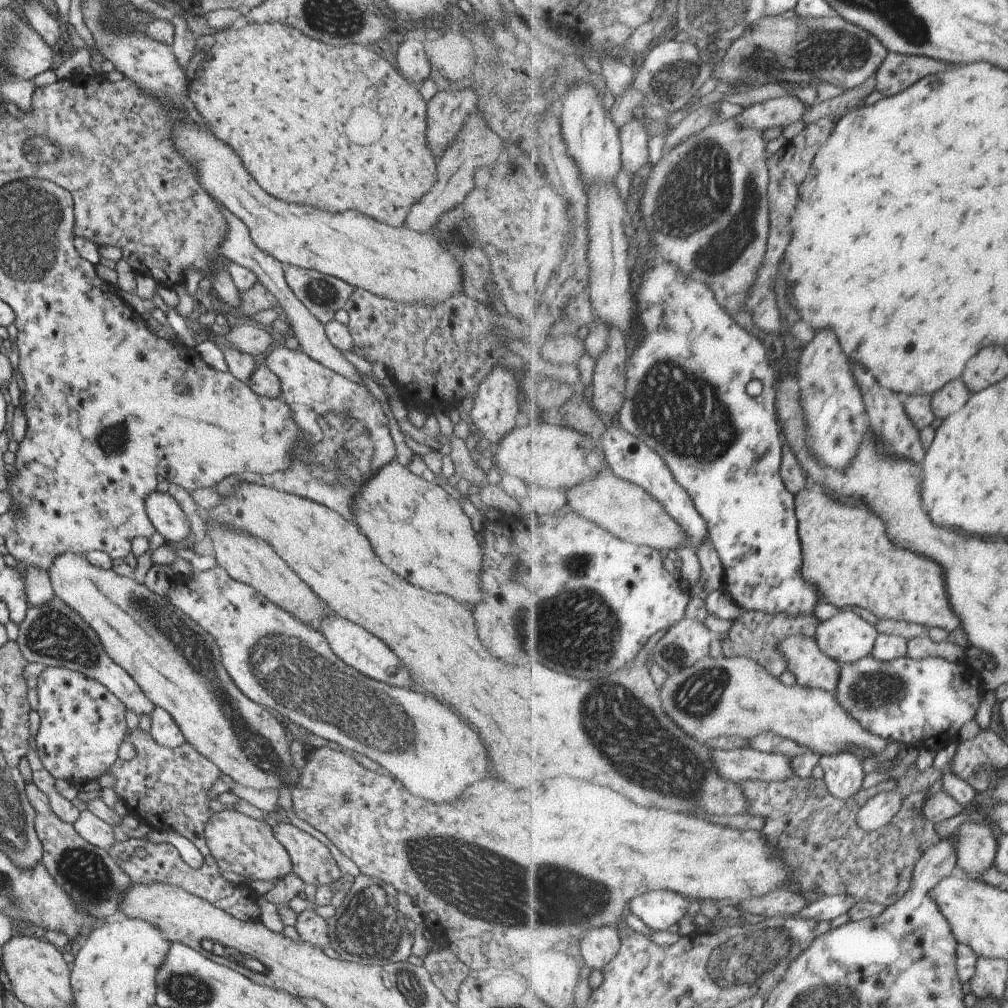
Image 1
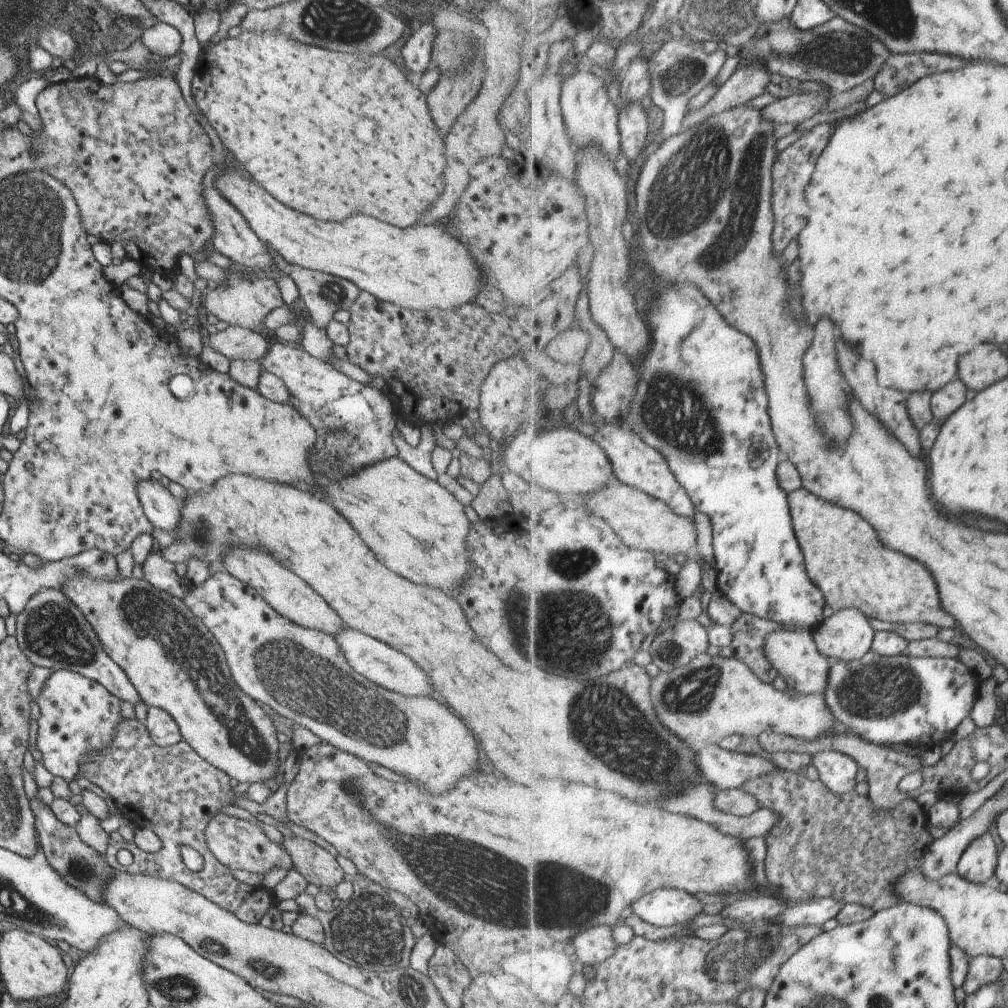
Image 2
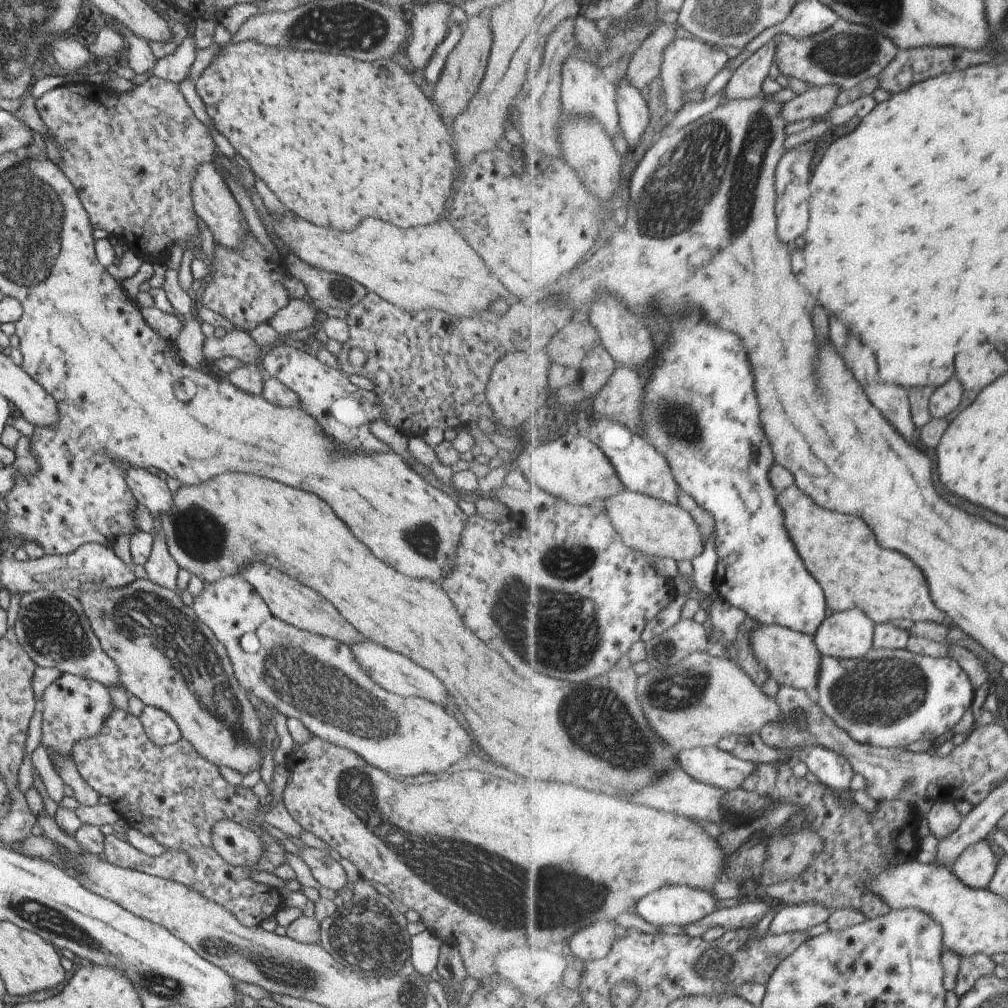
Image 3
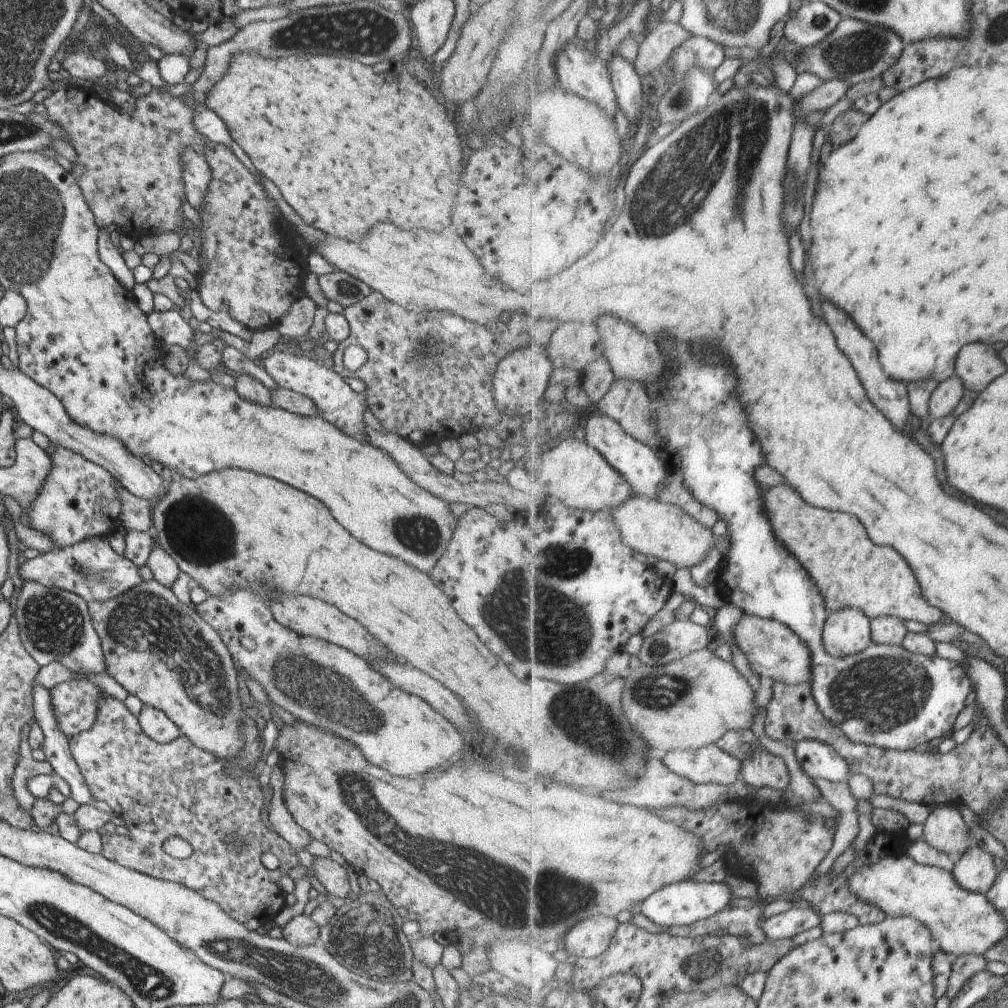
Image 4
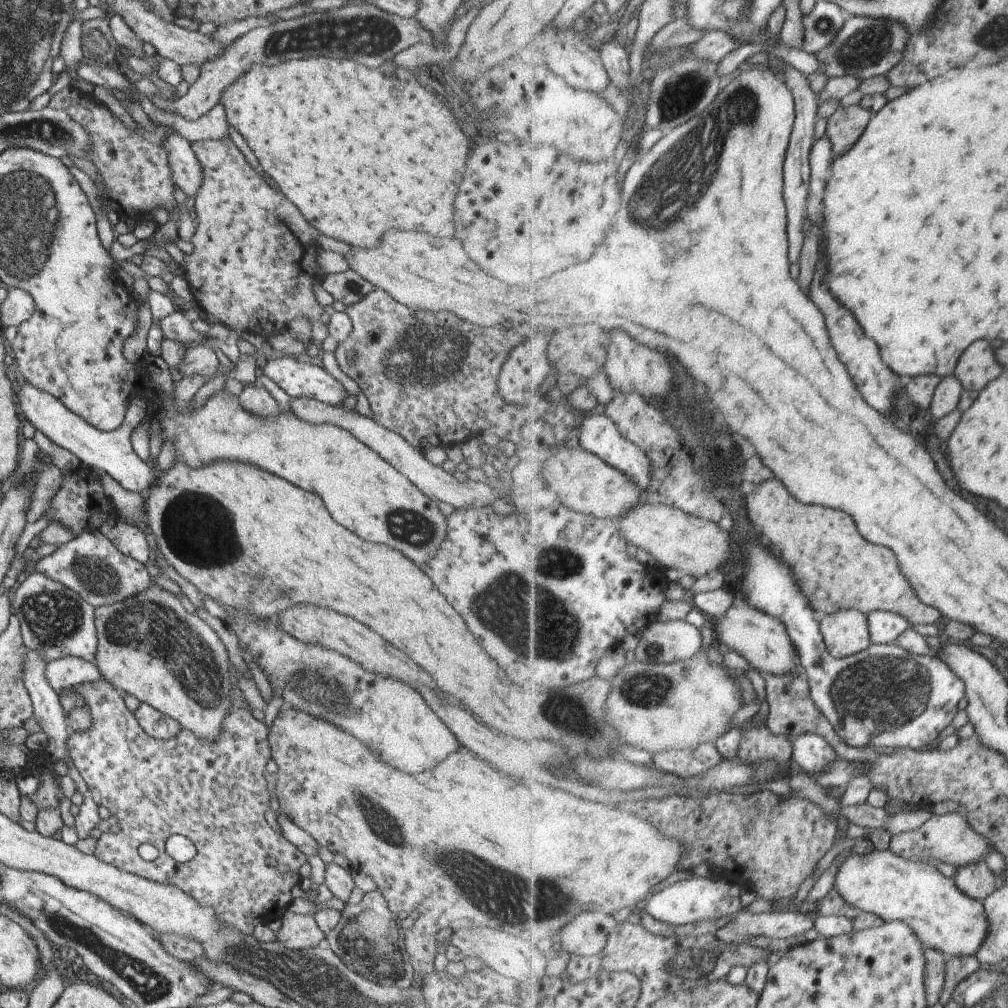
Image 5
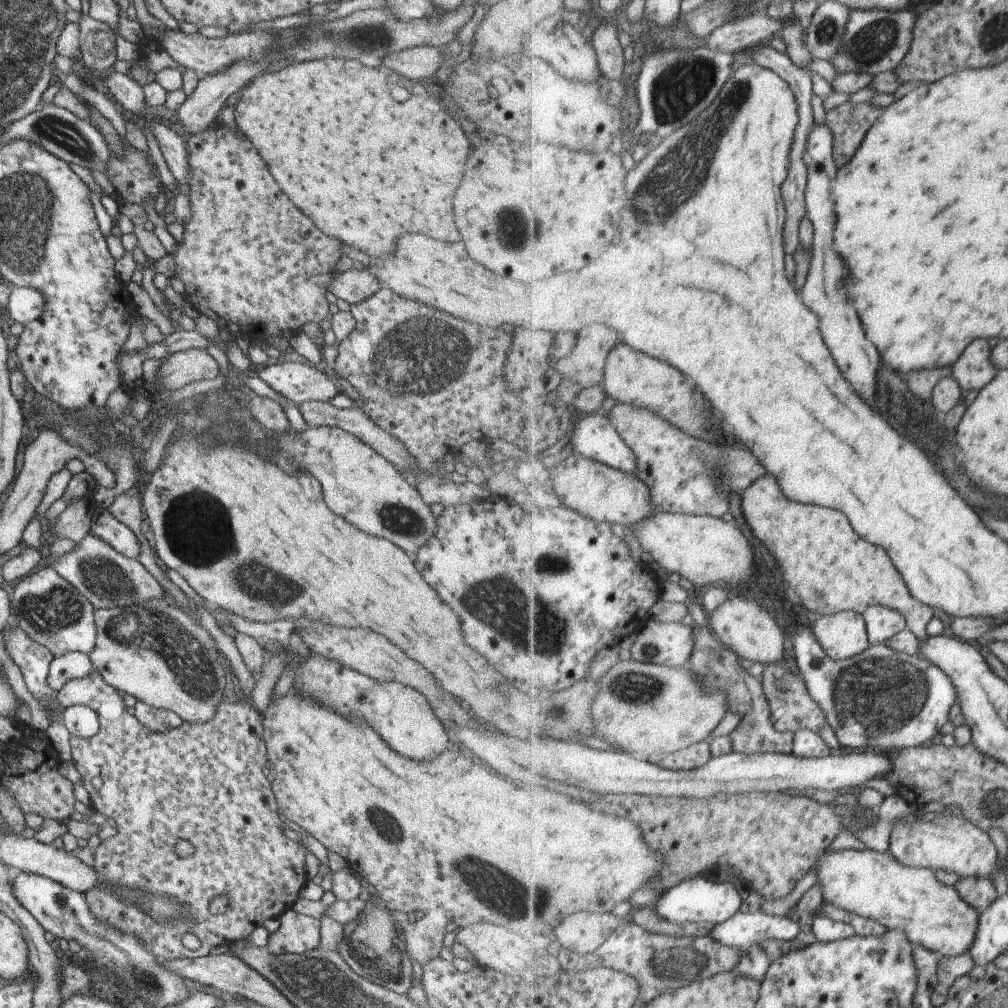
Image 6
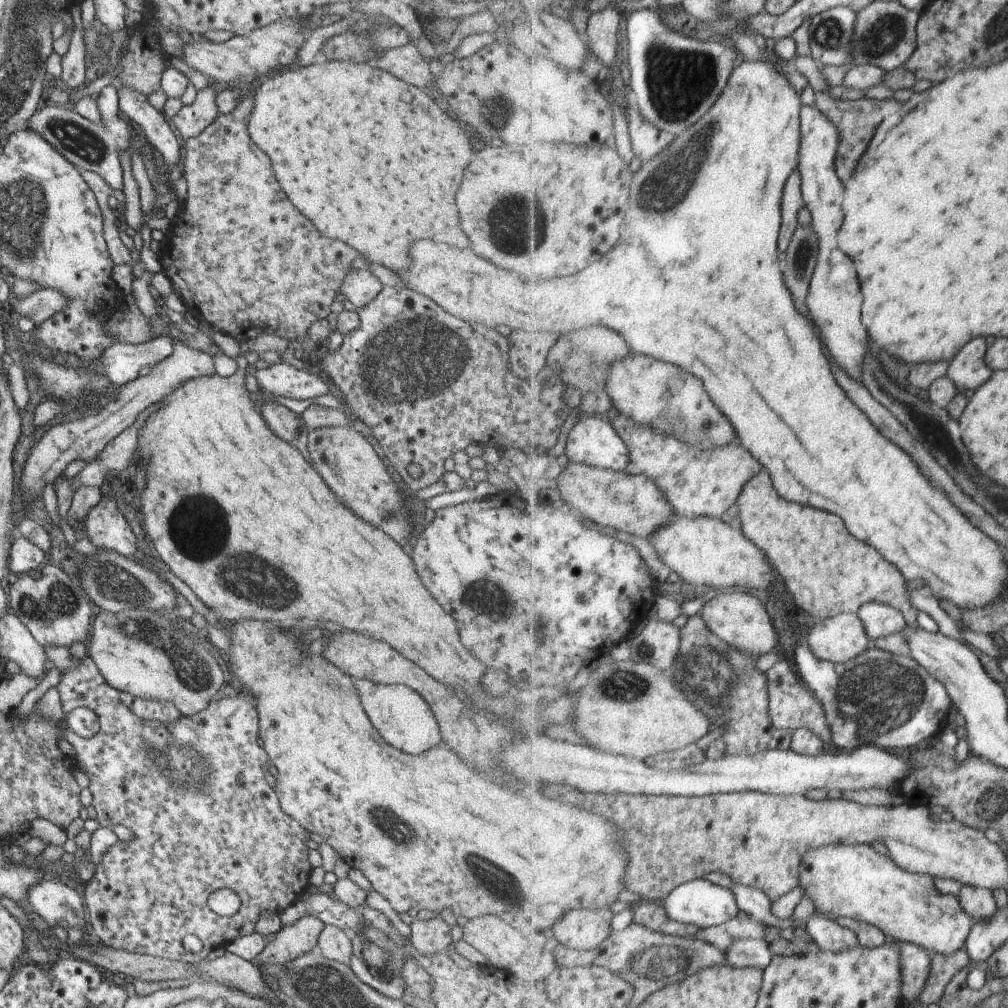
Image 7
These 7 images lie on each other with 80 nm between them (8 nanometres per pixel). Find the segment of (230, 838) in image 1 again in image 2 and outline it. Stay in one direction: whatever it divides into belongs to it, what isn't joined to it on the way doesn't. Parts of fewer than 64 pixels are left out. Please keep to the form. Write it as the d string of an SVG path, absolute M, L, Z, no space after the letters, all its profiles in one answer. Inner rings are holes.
M217 813L207 823L203 836L207 848L227 870L245 870L258 876L260 874L264 876L273 868L283 870L292 868L290 856L283 852L279 846L270 842L261 830L246 821Z

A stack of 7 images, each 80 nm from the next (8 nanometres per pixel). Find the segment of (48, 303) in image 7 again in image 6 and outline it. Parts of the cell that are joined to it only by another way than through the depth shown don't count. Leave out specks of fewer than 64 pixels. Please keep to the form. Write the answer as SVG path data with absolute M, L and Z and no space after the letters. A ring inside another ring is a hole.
M13 287L8 296L5 306L5 316L14 323L26 325L28 322L38 319L46 300L42 292L29 287Z

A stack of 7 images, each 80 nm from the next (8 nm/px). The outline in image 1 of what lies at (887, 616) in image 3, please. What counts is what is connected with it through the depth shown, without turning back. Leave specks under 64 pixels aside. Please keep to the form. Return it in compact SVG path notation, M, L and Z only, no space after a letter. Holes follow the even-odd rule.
M803 487L802 493L796 495L797 514L799 516L799 535L803 548L803 578L815 586L821 603L835 606L857 606L873 613L880 622L893 619L895 622L909 622L928 629L938 627L949 634L961 624L957 614L951 610L943 568L919 554L897 548L885 532L883 522L859 507L837 502L821 490Z

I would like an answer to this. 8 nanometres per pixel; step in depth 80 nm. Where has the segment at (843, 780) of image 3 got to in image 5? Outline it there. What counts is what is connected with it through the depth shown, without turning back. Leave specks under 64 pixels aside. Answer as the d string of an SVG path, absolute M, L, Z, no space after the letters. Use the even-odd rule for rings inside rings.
M817 733L799 735L793 741L793 762L807 771L822 771L827 763L833 762L838 754L825 740L824 736Z

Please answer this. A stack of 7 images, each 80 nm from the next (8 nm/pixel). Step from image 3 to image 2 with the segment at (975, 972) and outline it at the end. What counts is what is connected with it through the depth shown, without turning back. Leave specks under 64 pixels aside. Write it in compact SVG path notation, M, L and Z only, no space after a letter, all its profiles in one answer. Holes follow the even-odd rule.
M981 955L975 957L970 962L970 968L966 981L962 988L968 995L977 992L983 985L999 980L1003 972L1004 964L1002 959L991 955Z

